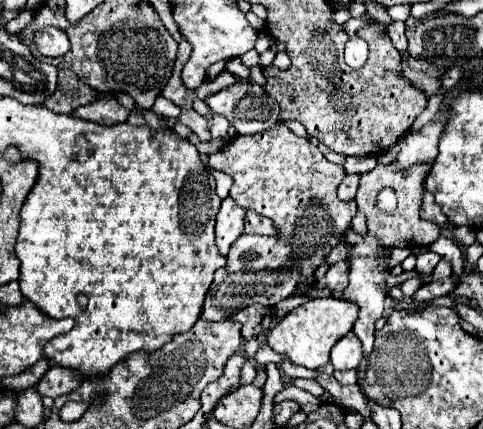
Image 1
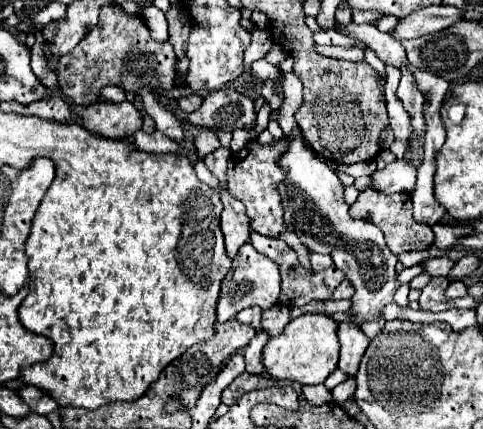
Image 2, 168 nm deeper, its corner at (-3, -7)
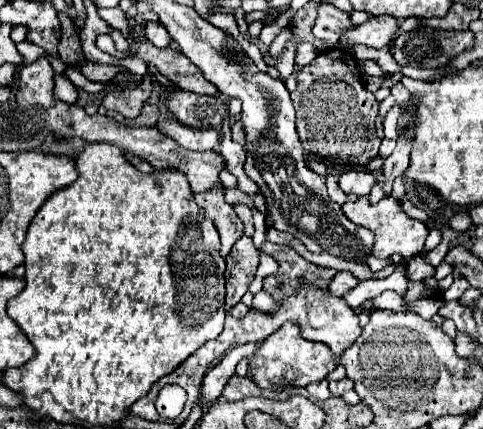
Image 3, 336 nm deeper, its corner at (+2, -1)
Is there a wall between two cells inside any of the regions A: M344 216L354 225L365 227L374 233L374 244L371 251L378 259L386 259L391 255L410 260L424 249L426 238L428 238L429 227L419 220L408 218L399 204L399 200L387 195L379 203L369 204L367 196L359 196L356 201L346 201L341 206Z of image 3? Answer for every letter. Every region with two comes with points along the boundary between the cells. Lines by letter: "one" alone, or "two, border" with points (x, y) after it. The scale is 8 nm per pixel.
A: one

